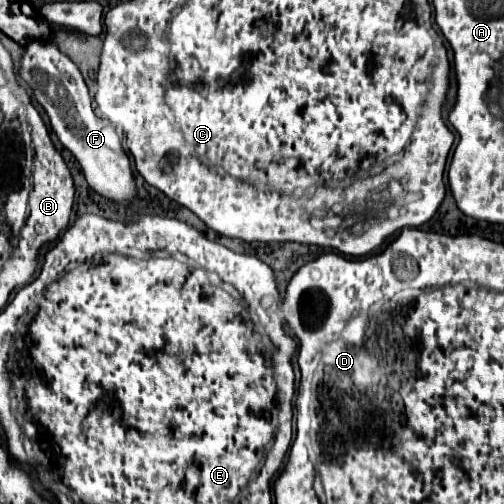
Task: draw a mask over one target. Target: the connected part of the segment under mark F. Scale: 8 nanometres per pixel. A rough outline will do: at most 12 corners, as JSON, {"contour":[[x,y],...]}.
{"contour":[[30,41],[18,77],[90,187],[128,203],[122,138],[52,41]]}

